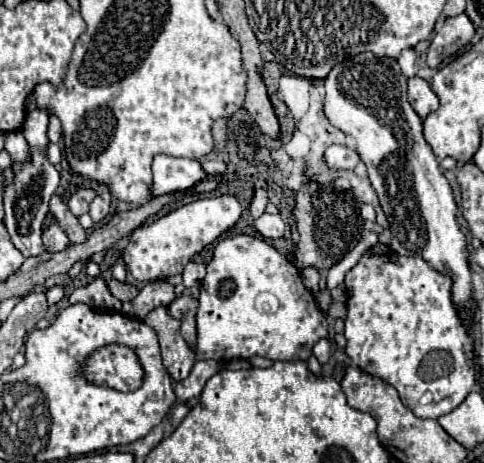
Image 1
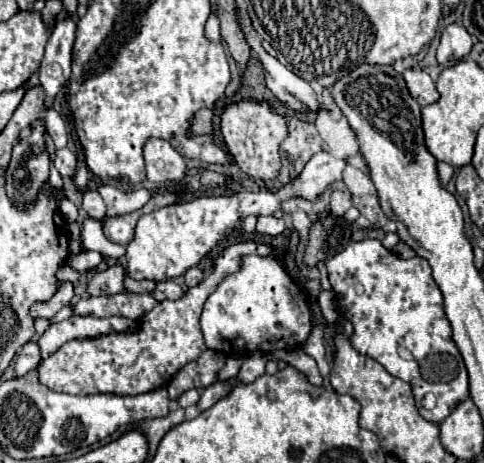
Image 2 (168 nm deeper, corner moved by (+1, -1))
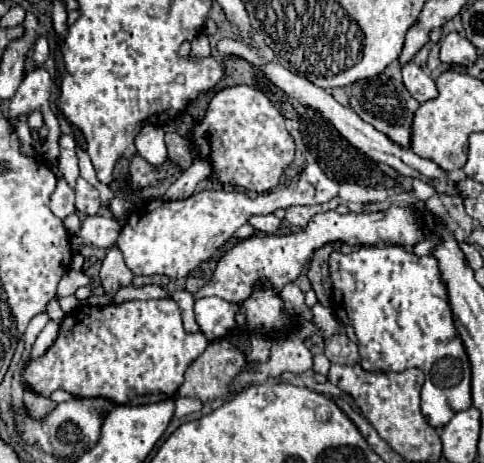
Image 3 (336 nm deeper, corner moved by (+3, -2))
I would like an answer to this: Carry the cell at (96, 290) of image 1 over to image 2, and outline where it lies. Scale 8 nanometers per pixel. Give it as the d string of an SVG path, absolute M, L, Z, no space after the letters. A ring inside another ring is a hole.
M115 263L111 267L107 267L105 271L99 271L93 275L91 283L89 283L89 293L91 295L115 295L121 293L123 287L123 279L125 279L125 269L121 267L121 263Z

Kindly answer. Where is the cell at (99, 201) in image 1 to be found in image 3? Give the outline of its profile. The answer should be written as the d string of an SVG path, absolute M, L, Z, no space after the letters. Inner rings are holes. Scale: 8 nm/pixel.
M83 178L77 180L77 186L75 186L75 194L77 194L77 200L75 200L75 208L77 212L81 214L99 214L101 210L101 200L99 200L99 192L89 184L85 182Z

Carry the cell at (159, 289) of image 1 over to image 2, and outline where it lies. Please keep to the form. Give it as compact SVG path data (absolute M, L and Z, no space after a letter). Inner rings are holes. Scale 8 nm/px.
M163 281L153 291L153 297L157 301L163 301L163 299L181 299L183 297L183 289L175 281Z

